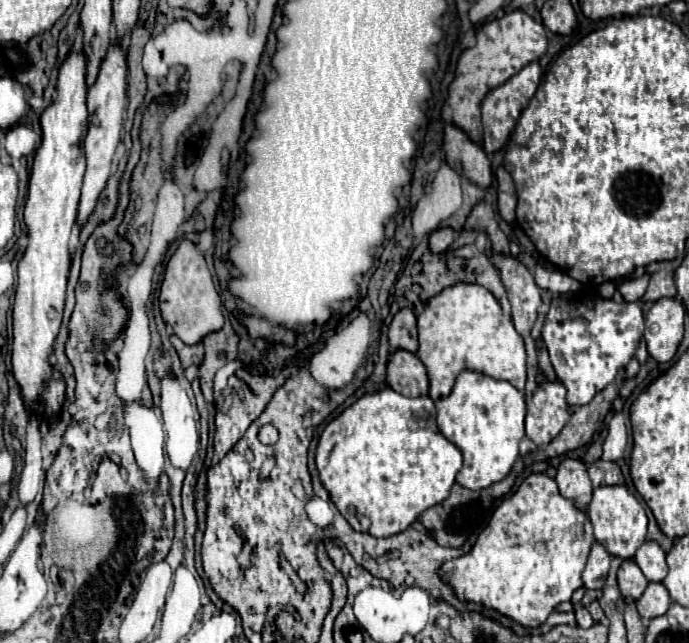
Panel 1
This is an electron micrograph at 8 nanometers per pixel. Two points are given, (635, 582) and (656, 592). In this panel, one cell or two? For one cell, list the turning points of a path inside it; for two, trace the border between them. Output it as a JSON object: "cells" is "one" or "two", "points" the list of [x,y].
{"cells":"two","points":[[636,602],[641,598],[641,595],[643,595],[645,589],[647,588],[647,585],[650,582]]}

